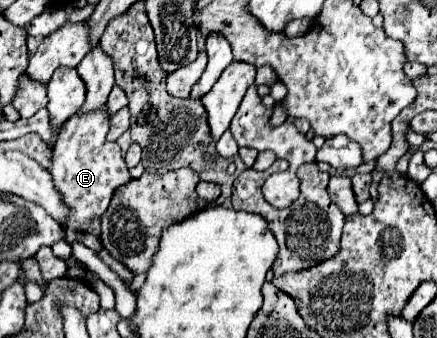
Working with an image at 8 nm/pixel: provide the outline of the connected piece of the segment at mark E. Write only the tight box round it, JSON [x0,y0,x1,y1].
[49,108,131,252]

